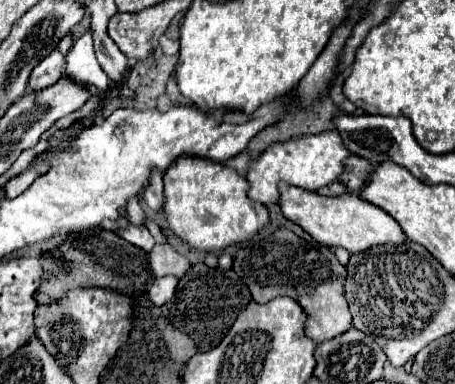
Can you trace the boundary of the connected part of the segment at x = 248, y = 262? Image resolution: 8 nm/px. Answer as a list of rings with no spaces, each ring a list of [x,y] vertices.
[[[266,227],[246,243],[238,243],[234,251],[234,271],[248,285],[256,303],[268,303],[274,297],[288,295],[306,311],[306,335],[322,343],[352,327],[352,315],[342,291],[346,267],[340,265],[332,249],[308,243],[286,227],[278,227],[266,235]]]

